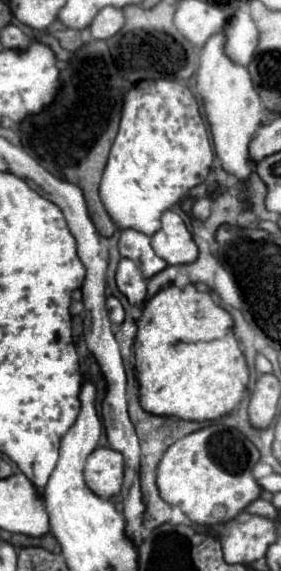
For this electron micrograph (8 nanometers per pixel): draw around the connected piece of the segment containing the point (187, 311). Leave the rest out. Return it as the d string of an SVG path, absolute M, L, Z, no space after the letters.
M170 285L146 301L138 321L134 357L140 383L140 405L146 409L146 413L160 417L178 417L182 421L216 421L238 407L248 385L248 365L240 351L240 343L234 337L230 313L212 299L210 291L202 293L194 285L186 285L184 289Z

